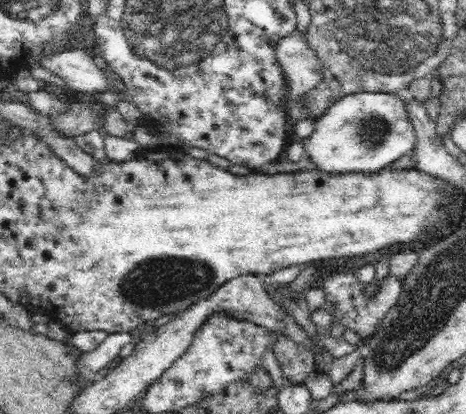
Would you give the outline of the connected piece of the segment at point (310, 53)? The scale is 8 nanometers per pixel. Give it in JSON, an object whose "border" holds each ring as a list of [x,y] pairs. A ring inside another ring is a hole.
{"border":[[[292,31],[280,41],[276,54],[287,76],[290,98],[312,92],[324,80],[324,60],[310,47],[307,31]]]}

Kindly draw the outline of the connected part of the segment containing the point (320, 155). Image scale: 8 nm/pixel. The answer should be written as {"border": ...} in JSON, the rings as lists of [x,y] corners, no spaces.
{"border":[[[358,91],[347,94],[333,102],[318,117],[314,117],[312,132],[299,140],[304,147],[304,157],[310,158],[310,168],[319,174],[328,174],[330,178],[345,175],[379,174],[388,164],[411,154],[417,145],[415,129],[404,111],[404,105],[398,95],[386,94],[384,91]]]}

